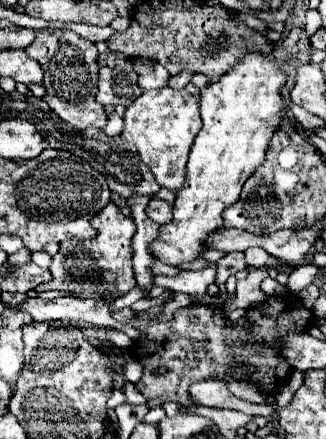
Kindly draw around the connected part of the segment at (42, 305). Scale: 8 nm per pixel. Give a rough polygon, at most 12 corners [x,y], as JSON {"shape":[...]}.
{"shape":[[34,297],[20,305],[36,321],[70,319],[144,335],[118,324],[104,299]]}

